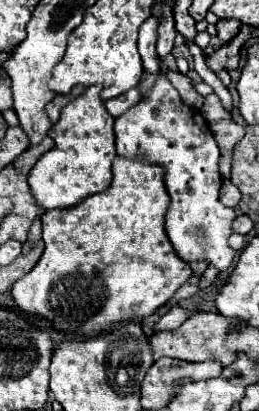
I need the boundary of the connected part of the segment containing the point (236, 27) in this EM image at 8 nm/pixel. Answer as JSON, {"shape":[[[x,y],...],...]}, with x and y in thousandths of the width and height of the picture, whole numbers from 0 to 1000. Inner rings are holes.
{"shape":[[[842,49],[834,54],[834,73],[842,73],[842,92],[873,107],[888,102],[919,78],[927,78],[927,54],[919,49]]]}

